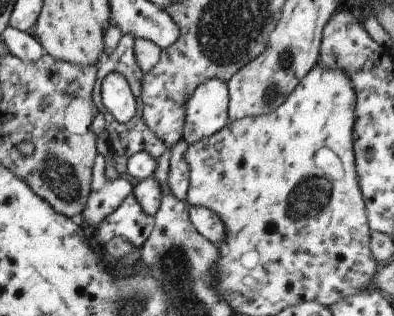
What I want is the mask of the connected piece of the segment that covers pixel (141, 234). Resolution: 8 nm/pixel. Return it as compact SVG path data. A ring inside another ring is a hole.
M134 191L120 204L120 207L104 219L90 237L96 237L98 242L110 241L113 237L122 236L128 239L136 248L141 248L154 229L154 217L146 215L140 203L134 197Z

